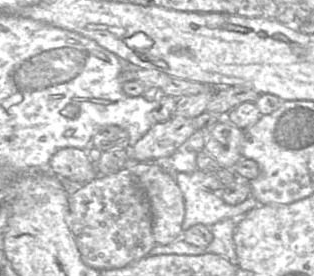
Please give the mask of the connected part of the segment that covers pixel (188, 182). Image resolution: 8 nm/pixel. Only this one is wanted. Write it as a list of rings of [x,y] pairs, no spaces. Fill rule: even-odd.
[[[175,173],[178,184],[185,201],[185,216],[182,231],[194,225],[207,227],[224,219],[238,219],[256,208],[259,202],[251,195],[237,205],[226,204],[219,196],[199,183],[196,183],[191,174]]]

